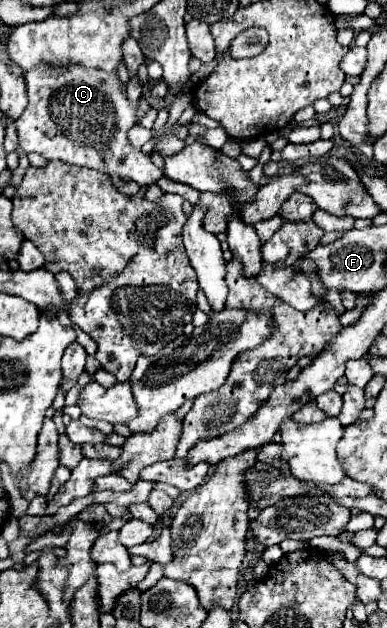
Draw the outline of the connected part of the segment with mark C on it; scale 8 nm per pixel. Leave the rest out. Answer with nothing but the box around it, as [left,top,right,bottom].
[17,65,163,187]

